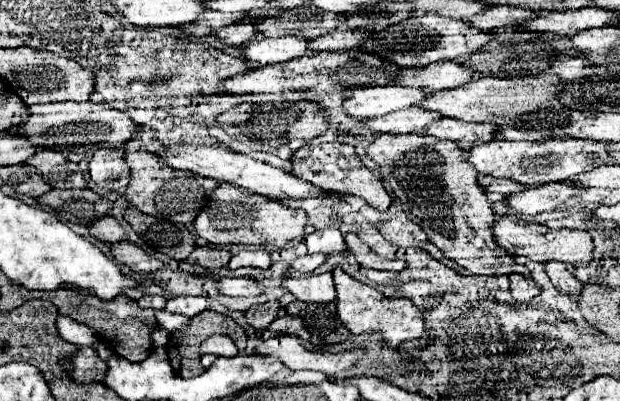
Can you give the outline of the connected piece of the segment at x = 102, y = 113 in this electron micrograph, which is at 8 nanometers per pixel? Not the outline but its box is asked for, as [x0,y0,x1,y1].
[17,103,139,149]

